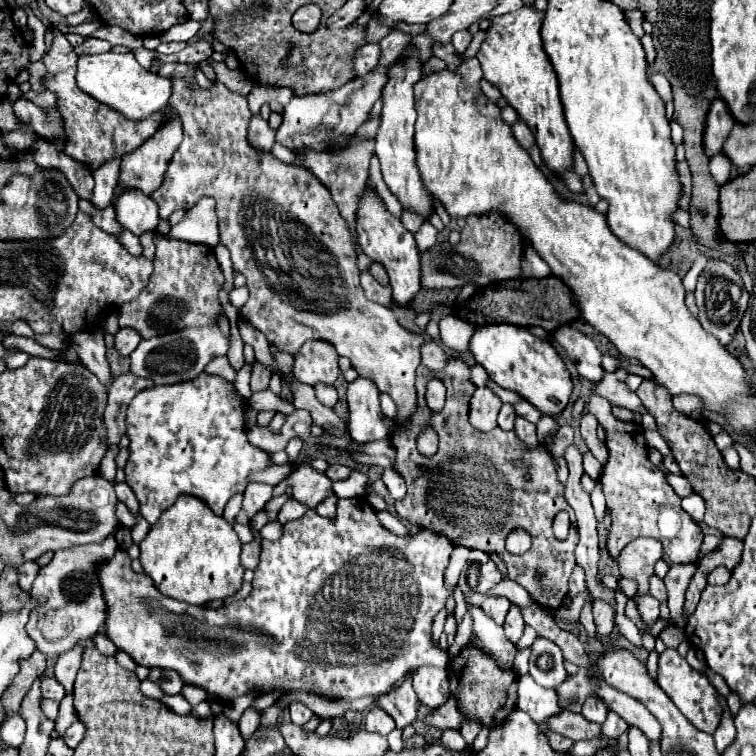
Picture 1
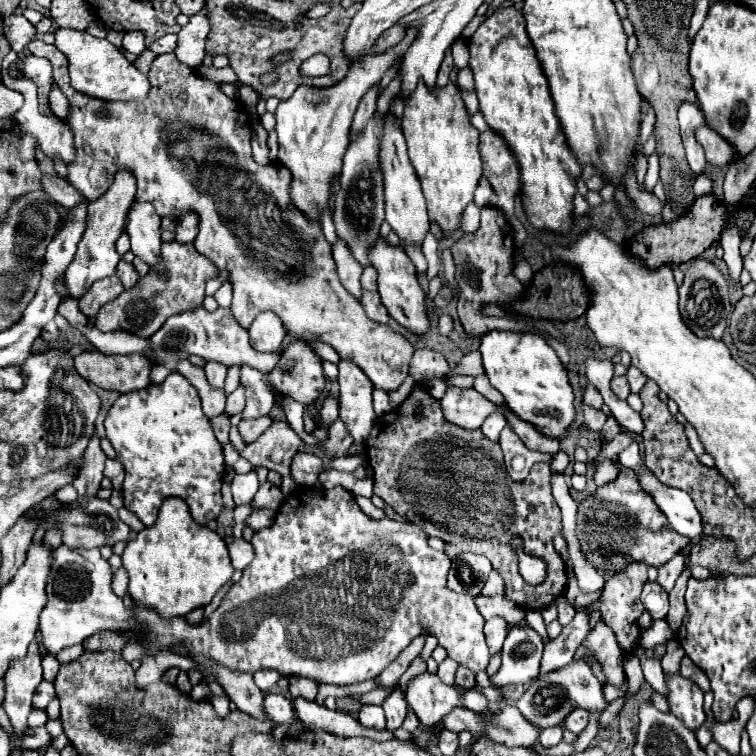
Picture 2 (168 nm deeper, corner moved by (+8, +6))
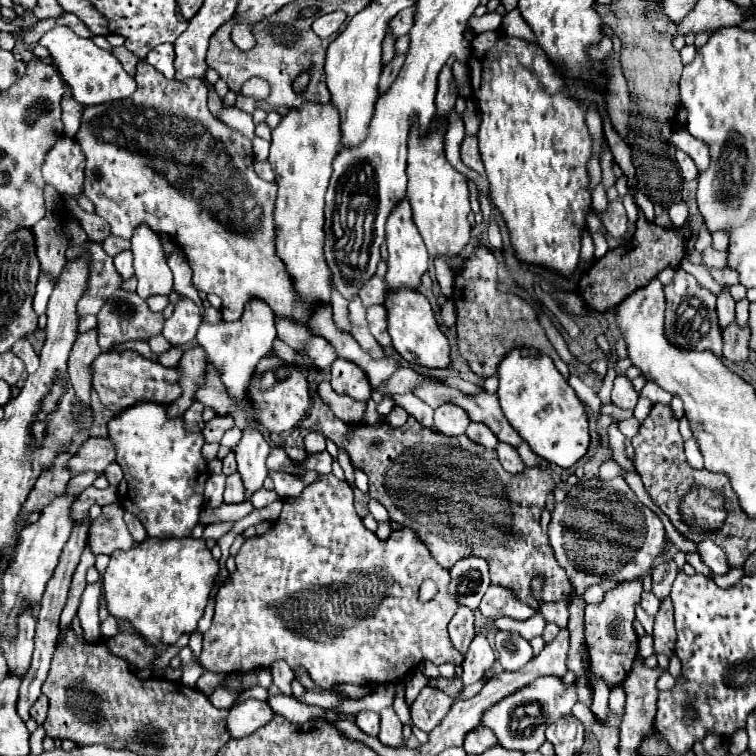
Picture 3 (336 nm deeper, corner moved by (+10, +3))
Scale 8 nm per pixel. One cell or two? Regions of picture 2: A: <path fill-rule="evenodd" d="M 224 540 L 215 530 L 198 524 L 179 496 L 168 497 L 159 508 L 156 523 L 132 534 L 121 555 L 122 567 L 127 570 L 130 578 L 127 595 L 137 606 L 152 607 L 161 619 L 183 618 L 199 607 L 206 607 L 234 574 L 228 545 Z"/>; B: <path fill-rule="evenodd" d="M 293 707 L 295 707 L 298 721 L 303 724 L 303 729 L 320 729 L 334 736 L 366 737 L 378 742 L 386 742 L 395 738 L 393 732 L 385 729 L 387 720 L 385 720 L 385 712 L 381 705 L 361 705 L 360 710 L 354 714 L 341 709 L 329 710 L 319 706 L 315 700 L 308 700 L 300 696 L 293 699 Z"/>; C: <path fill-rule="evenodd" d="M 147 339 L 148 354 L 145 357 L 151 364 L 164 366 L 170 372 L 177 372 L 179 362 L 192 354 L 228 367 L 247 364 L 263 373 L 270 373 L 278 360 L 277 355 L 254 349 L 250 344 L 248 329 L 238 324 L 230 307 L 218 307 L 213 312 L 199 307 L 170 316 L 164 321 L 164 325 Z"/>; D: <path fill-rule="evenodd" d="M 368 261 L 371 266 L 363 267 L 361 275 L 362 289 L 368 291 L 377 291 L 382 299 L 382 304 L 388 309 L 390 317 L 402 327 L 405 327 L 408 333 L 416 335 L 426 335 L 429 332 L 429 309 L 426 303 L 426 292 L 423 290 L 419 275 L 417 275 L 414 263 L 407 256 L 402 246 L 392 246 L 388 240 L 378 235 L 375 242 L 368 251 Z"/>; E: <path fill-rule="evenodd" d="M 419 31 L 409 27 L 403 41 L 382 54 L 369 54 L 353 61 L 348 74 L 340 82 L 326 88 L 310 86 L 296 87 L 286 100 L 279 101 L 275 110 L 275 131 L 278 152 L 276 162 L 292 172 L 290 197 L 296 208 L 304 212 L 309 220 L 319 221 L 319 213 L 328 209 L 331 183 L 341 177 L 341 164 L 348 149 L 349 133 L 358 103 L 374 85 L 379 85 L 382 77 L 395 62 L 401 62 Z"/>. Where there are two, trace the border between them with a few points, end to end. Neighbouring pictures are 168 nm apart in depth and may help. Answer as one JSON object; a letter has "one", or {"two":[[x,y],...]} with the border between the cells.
{"A":"one","B":{"two":[[355,713],[356,718],[365,727],[384,729]]},"C":"one","D":{"two":[[371,264],[376,270],[377,290]]},"E":"one"}

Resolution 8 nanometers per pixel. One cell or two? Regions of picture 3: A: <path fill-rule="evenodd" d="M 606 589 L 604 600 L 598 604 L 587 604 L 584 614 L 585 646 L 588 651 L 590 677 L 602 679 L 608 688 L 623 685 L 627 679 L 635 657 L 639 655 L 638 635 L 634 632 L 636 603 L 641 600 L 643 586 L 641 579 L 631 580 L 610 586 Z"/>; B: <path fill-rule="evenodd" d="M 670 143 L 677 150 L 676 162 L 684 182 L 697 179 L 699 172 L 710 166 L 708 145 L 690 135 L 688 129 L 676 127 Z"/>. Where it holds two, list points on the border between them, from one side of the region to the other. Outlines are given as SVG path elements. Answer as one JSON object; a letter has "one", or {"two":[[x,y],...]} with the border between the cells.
{"A":"one","B":{"two":[[677,151],[685,152],[692,159],[698,172]]}}

